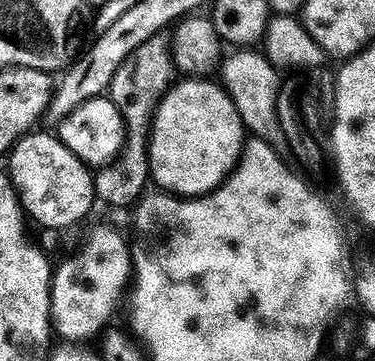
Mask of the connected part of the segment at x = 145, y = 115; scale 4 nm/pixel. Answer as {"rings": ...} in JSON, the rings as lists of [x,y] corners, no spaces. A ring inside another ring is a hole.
{"rings":[[[162,33],[151,39],[135,51],[133,56],[133,73],[131,72],[131,85],[136,89],[135,99],[131,103],[131,109],[126,113],[127,131],[125,130],[123,157],[123,185],[111,185],[107,189],[95,191],[98,200],[113,207],[127,207],[134,205],[142,198],[143,189],[149,185],[151,174],[149,172],[149,136],[152,133],[152,118],[157,100],[165,95],[172,86],[175,76],[175,64],[173,45],[168,34]],[[143,191],[143,192],[142,192]]]}

